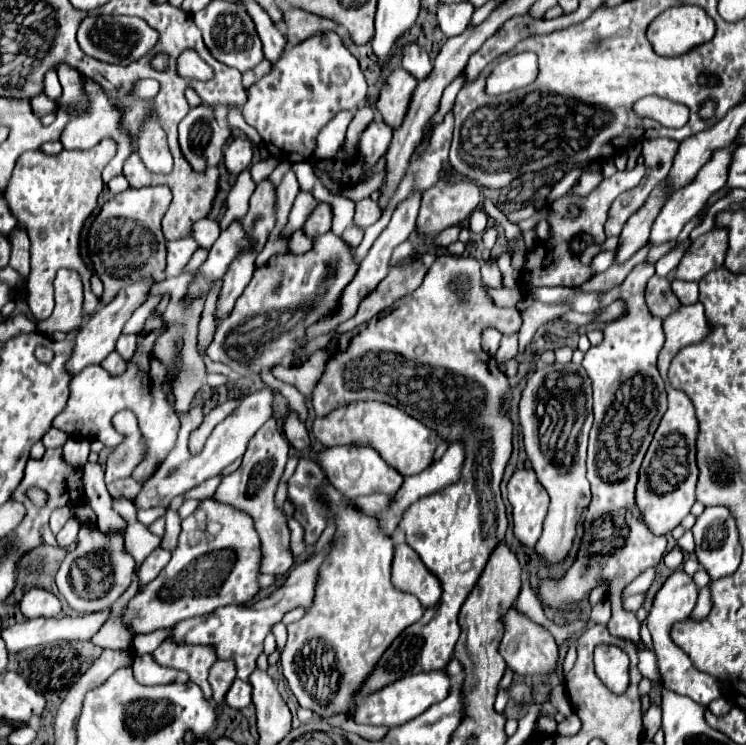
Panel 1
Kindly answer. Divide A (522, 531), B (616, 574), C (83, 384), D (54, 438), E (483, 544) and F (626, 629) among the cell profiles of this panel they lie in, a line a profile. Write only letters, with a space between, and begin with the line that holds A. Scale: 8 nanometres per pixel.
A
B F
C
D
E

